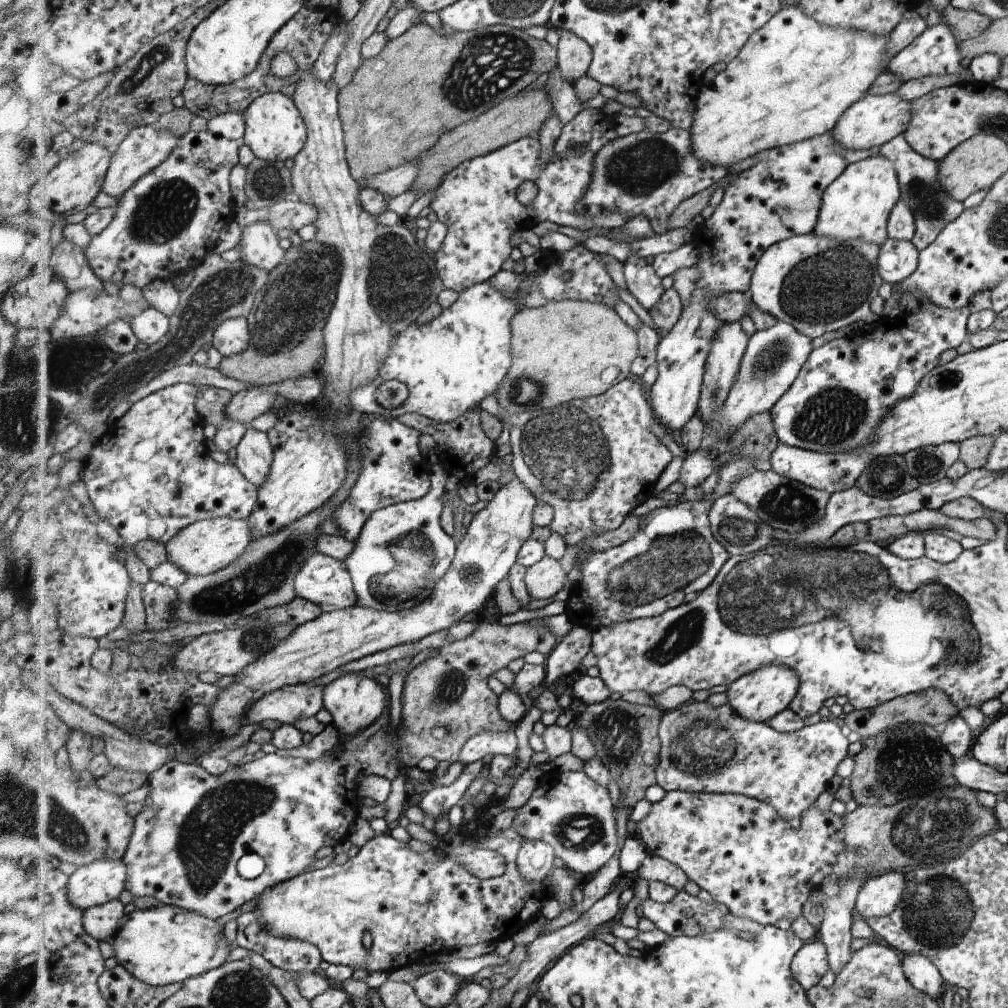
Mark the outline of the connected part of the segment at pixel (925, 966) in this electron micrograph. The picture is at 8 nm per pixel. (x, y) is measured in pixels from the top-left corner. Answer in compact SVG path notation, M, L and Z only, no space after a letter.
M921 953L902 954L903 971L913 988L927 993L930 997L941 998L944 980L939 969L929 957Z

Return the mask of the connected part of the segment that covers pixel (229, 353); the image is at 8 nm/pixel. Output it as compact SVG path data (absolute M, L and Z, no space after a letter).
M246 316L230 318L214 332L211 345L223 356L232 357L247 350L251 334Z

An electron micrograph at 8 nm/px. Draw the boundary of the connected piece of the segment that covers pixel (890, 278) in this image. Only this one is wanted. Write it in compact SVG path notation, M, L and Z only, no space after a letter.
M885 239L881 244L881 254L878 258L882 282L900 282L916 270L918 262L919 250L911 241Z

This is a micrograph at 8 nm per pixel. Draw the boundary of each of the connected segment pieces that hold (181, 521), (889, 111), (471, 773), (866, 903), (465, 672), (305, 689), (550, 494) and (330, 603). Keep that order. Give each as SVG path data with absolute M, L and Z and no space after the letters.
M177 383L138 400L130 406L129 410L120 419L117 419L108 426L107 431L96 441L96 445L92 446L89 451L89 459L83 477L83 482L87 486L89 500L101 520L109 522L116 528L118 534L121 536L120 542L125 545L135 546L137 543L147 539L158 540L167 544L179 534L180 530L197 521L217 517L247 519L253 510L256 509L259 492L258 486L254 485L236 464L220 464L211 458L210 451L207 449L207 444L205 443L207 440L205 438L205 432L203 432L205 430L206 420L196 407L198 392L201 387L193 383Z
M870 93L844 112L832 132L845 149L863 150L873 146L881 147L894 136L901 135L908 126L909 119L911 119L910 101L901 100L899 96L893 96L890 93L877 96Z
M481 761L468 764L453 784L448 787L435 787L427 792L420 802L423 812L432 816L434 820L441 818L443 814L449 814L449 810L461 802L465 790L473 784L473 780L480 776L483 765Z
M887 871L867 878L860 888L856 911L864 916L884 917L895 910L906 888L905 876L902 872Z
M547 617L508 626L485 623L469 638L445 645L433 657L414 667L410 665L401 694L404 732L397 732L404 743L407 767L424 756L434 757L437 761L457 762L463 747L475 735L485 731L507 732L521 722L528 712L521 695L506 688L500 696L495 694L489 688L489 676L529 652L538 651L547 658L560 640L561 637L555 636L549 626Z
M305 683L272 692L250 708L241 724L275 720L283 725L292 725L297 720L317 716L317 712L324 708L325 688L327 686Z
M629 377L611 387L607 392L599 396L589 397L586 399L575 399L571 402L562 404L554 409L534 409L533 411L525 411L523 413L513 413L506 411L498 402L496 395L485 397L479 406L479 409L490 412L495 416L503 416L504 421L510 426L510 447L508 448L513 457L513 470L519 480L522 480L538 498L539 501L546 502L554 508L555 516L549 527L551 532L558 532L565 537L569 547L574 547L581 541L586 541L589 537L600 535L609 531L614 531L625 522L627 515L631 514L637 506L641 506L645 500L655 496L655 484L659 480L659 476L663 474L663 470L671 464L673 454L666 445L659 442L659 438L655 436L651 426L653 422L657 422L658 418L654 412L652 404L645 398L643 386L638 378Z
M323 553L311 555L302 564L301 570L295 577L294 595L316 604L323 613L346 609L356 604L356 592L345 563Z

